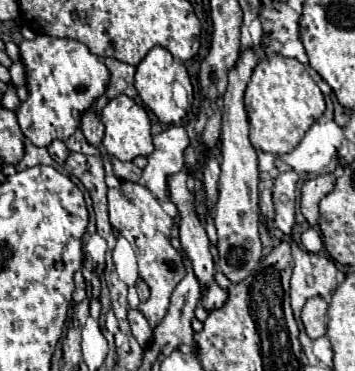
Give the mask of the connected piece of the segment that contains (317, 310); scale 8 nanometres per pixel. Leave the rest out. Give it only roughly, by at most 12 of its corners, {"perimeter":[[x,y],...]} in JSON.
{"perimeter":[[309,298],[301,312],[311,340],[325,336],[327,302]]}

